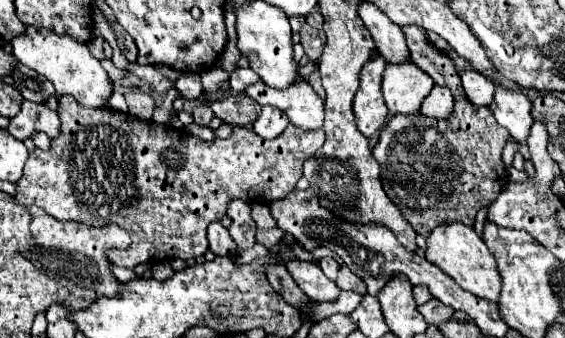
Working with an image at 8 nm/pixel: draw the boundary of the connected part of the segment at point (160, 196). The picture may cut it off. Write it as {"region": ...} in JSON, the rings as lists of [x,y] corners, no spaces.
{"region":[[[61,96],[59,98],[59,118],[61,118],[61,134],[59,138],[51,140],[51,148],[49,150],[39,150],[35,148],[31,154],[29,154],[29,160],[23,168],[23,176],[21,176],[21,182],[17,182],[17,202],[21,206],[39,206],[43,208],[47,214],[59,218],[59,220],[75,220],[75,222],[85,222],[89,226],[107,226],[107,224],[119,224],[121,228],[125,228],[131,236],[131,246],[127,250],[111,250],[109,252],[109,260],[117,266],[125,266],[125,268],[135,268],[137,264],[143,264],[143,262],[163,262],[163,260],[171,260],[171,258],[181,258],[181,260],[189,260],[189,258],[197,258],[197,256],[203,256],[205,250],[207,250],[207,226],[211,222],[217,222],[225,216],[225,210],[227,210],[227,204],[233,200],[233,198],[241,198],[245,200],[247,204],[253,204],[253,202],[271,202],[271,200],[279,200],[279,198],[285,198],[285,194],[293,192],[299,178],[303,176],[303,162],[307,158],[311,158],[323,144],[325,144],[325,130],[297,130],[297,126],[289,124],[287,130],[283,134],[279,134],[277,138],[273,140],[263,140],[261,136],[257,136],[251,128],[243,128],[243,126],[235,126],[231,136],[221,140],[221,138],[213,138],[213,142],[205,142],[185,130],[177,130],[177,128],[171,128],[171,126],[165,126],[165,124],[155,124],[155,122],[145,122],[145,120],[137,120],[137,118],[131,118],[129,114],[123,114],[123,112],[117,112],[117,110],[111,110],[111,108],[85,108],[81,106],[73,96]]]}

